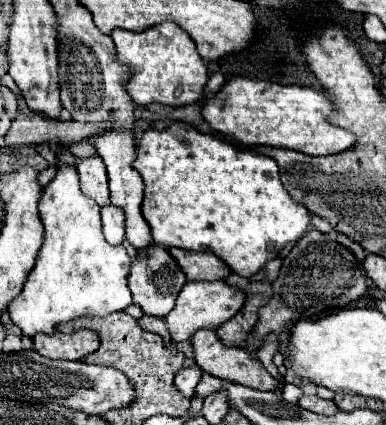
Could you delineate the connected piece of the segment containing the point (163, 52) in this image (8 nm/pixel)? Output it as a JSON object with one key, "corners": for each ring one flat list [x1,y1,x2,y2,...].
{"corners":[[163,22,147,32,113,30,111,34,119,62,131,66,133,76,127,82,127,92,139,106,149,106,153,102,163,106,187,106,203,100,207,84,207,68,203,58,197,54,191,36,173,22]]}

